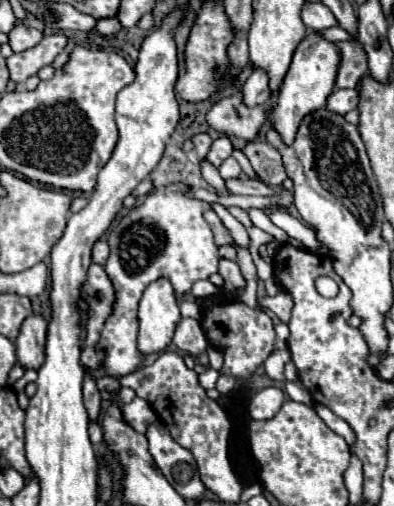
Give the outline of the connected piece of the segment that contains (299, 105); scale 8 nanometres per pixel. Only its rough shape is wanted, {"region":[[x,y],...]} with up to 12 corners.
{"region":[[319,32],[297,46],[273,110],[291,144],[335,88],[339,48]]}

